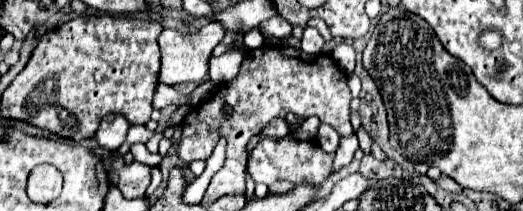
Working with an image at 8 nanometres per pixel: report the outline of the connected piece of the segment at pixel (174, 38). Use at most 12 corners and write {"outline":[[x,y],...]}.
{"outline":[[165,28],[159,82],[205,82],[205,64],[225,30]]}

